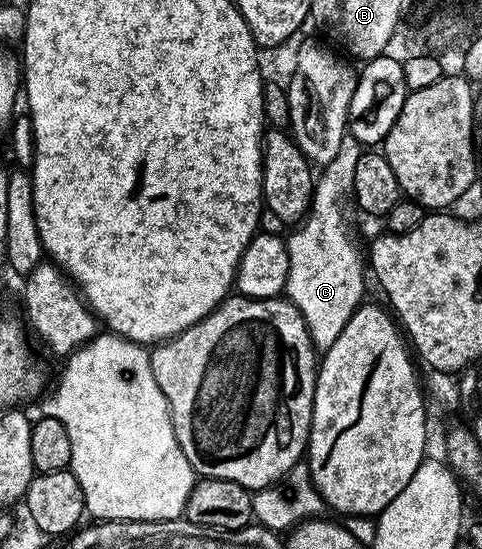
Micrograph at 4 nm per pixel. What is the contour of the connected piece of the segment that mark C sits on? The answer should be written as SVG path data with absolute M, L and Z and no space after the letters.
M347 132L342 137L336 157L321 168L313 182L306 218L286 239L290 253L286 298L302 313L312 344L320 353L328 351L330 345L338 341L342 329L346 329L346 321L350 321L365 298L366 263L360 260L360 251L352 240L348 215L344 212L347 203L350 203L354 172L363 154L364 145Z

